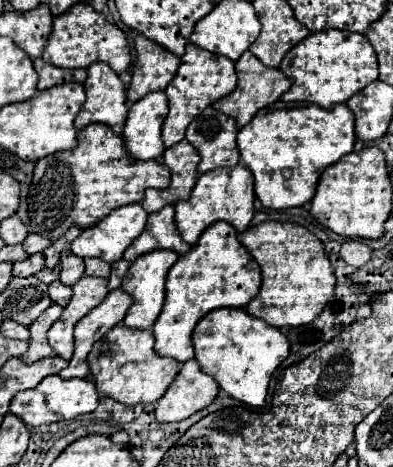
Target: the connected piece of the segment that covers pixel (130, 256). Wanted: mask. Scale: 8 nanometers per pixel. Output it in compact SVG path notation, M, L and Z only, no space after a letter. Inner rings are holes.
M165 206L155 214L149 214L147 228L143 234L125 250L125 260L133 262L137 256L153 252L153 250L175 250L177 254L185 254L191 246L181 238L175 224L175 208Z

